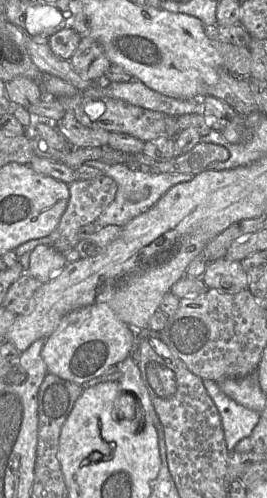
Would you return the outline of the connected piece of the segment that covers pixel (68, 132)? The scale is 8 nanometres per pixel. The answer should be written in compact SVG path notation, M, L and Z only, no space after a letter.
M67 111L58 122L53 122L59 133L73 146L78 148L106 147L109 133L104 130L90 129L72 119L73 111Z

